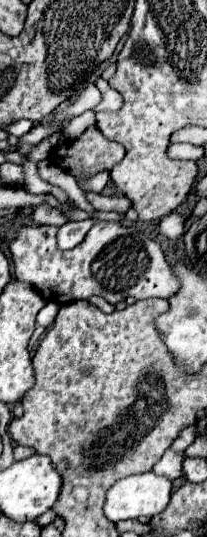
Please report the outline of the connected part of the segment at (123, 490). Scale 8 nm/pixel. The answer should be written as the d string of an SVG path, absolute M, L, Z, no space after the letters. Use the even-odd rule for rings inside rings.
M152 471L140 475L128 475L112 485L106 497L104 515L110 521L136 519L140 515L154 517L162 513L170 503L172 481Z

